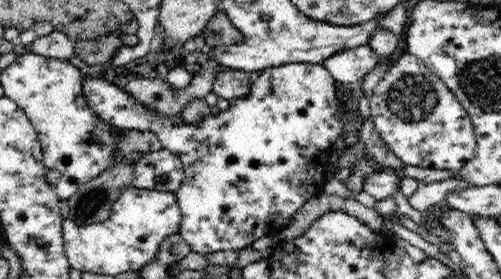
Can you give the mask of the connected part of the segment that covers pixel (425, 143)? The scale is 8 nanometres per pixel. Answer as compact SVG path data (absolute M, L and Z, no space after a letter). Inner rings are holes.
M398 52L394 65L384 73L369 99L374 126L381 139L406 164L428 169L462 169L477 150L476 135L468 112L454 92L424 63L409 52Z

